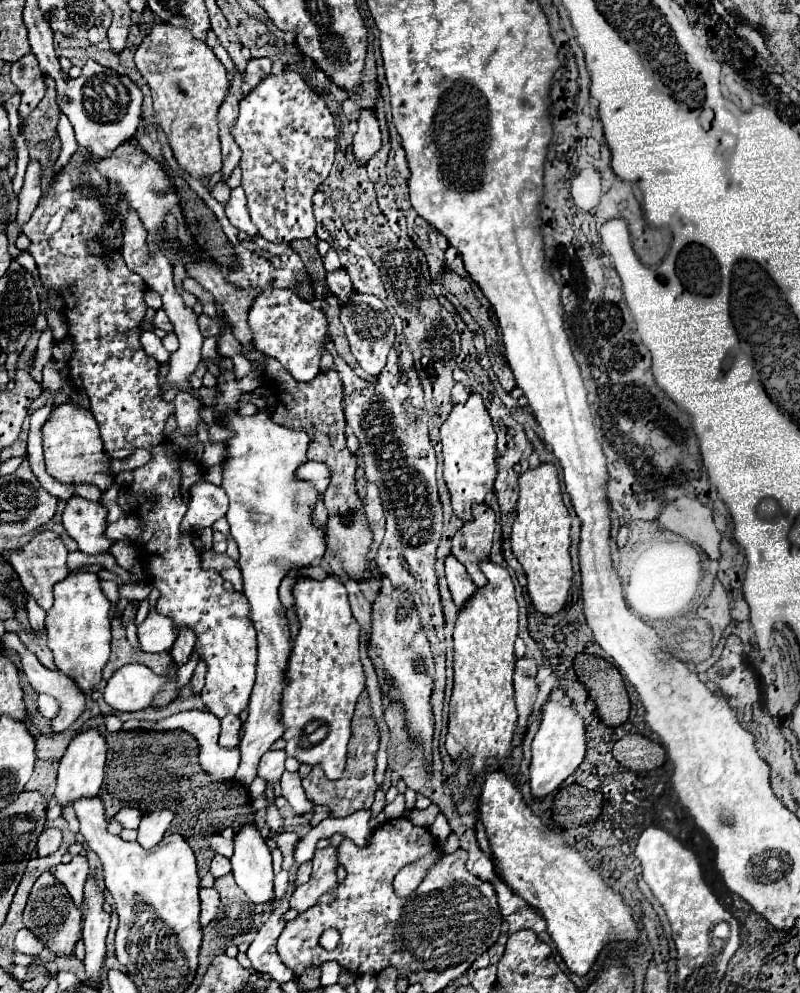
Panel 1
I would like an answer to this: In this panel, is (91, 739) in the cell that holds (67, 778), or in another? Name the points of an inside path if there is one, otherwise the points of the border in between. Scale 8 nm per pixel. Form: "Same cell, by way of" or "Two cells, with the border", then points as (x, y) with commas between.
Same cell, by way of (87, 742)

